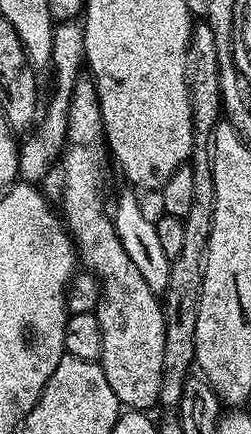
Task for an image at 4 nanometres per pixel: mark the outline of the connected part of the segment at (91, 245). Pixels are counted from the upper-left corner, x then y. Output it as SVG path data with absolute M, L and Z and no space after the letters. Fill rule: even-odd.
M88 76L78 77L71 91L71 103L67 107L66 147L59 162L59 169L65 172L65 190L61 193L60 212L73 238L80 264L97 278L101 287L101 297L97 301L96 315L99 319L99 331L103 331L103 351L100 367L103 375L107 375L107 383L111 383L111 391L129 411L149 411L152 405L159 402L159 383L163 383L163 347L165 346L165 310L158 294L147 287L143 275L135 263L131 263L127 251L123 251L123 243L119 243L119 235L111 220L110 210L105 209L105 157L107 161L107 142L103 115L99 111L99 95Z

